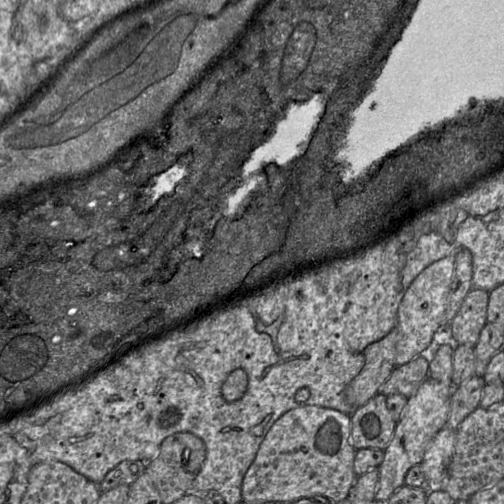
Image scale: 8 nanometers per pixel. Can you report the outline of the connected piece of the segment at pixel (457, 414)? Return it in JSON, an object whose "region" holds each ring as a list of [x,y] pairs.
{"region":[[[474,375],[453,388],[448,427],[456,432],[461,422],[480,406],[484,386],[483,377]]]}

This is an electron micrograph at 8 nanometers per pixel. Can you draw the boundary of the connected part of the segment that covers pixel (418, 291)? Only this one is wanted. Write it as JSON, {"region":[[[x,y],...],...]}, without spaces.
{"region":[[[450,254],[426,267],[406,290],[397,311],[396,366],[404,365],[420,356],[433,341],[440,341],[442,336],[446,336],[444,315],[454,267],[455,254]]]}

